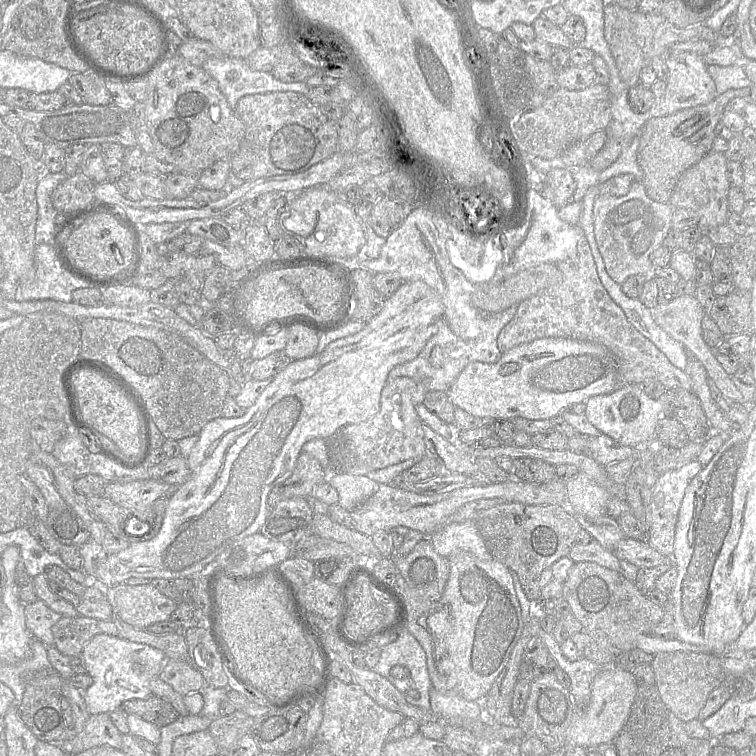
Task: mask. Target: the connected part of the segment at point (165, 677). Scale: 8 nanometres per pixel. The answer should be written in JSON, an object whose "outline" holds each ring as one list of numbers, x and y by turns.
{"outline":[[167,660,158,678,182,696,200,692,206,685,202,674,188,661]]}

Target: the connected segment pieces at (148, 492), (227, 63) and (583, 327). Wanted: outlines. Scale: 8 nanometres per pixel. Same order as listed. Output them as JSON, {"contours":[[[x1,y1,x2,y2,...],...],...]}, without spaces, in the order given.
{"contours":[[[153,479,131,482,109,482,102,496,129,509,139,520,154,521,152,504,159,498,170,498,177,487]],[[209,58,201,67,217,81,233,110,238,101,249,94,291,91,306,96,310,91,305,82,286,83,276,79,271,72,254,70,246,59]],[[580,226,575,257,556,266,562,273,561,283,518,304,515,315,497,337,497,347,501,353,540,338,591,341,604,346,616,357,620,383,639,384,644,380,657,380,667,389,691,391,689,376,671,364,651,341,642,336,611,299,598,277,591,250]]]}

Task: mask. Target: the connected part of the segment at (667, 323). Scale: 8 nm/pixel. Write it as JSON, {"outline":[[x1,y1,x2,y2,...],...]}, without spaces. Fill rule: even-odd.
{"outline":[[695,295,677,296,667,304,656,305,656,307,651,309,651,312,656,324,673,339,681,343,687,352,694,356,703,365,709,378,726,399,731,403,744,404,744,398,734,385,731,376,724,371,716,360,714,349,709,347,702,338,701,320,705,315,705,311]]}

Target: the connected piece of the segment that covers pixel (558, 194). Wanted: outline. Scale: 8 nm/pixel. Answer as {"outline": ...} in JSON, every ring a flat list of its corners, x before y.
{"outline":[[551,169,544,175,544,188,541,194,556,207,562,207,572,201,576,182,567,169]]}

